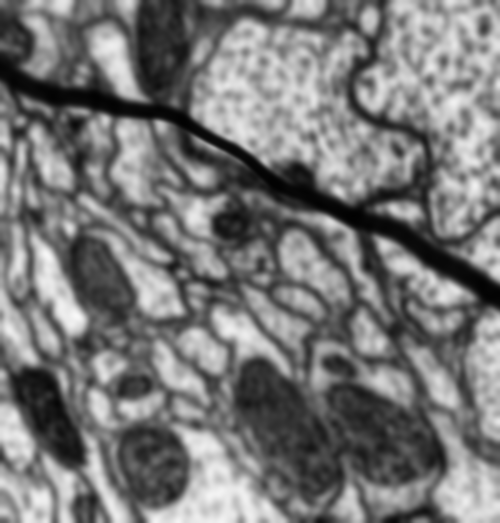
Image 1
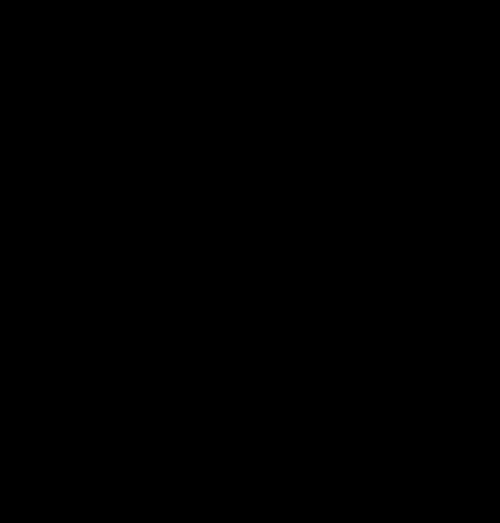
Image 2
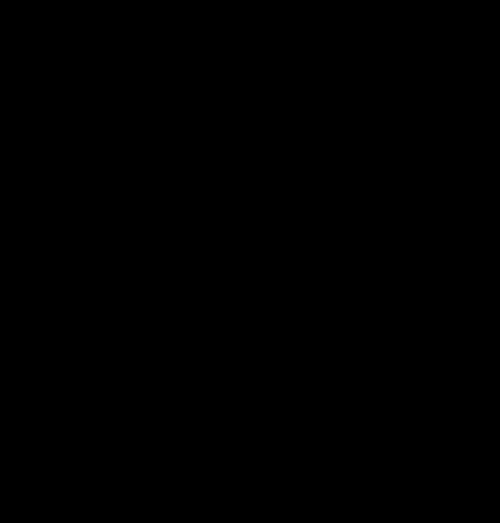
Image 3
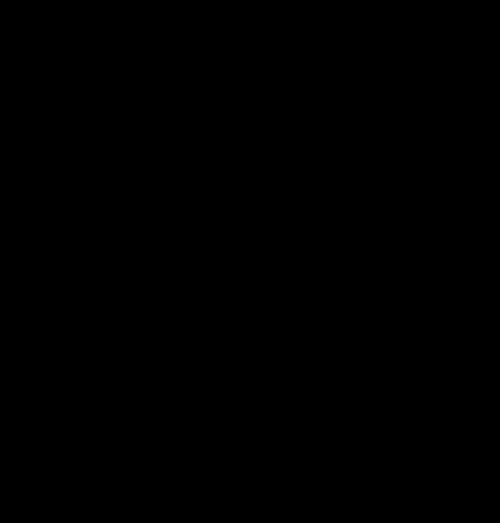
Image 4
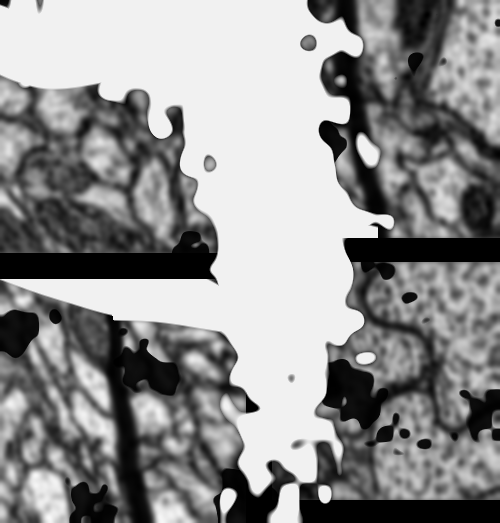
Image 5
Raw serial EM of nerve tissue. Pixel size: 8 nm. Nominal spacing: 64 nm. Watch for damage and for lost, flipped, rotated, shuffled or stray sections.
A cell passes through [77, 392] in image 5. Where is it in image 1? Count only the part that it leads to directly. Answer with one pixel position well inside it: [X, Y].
[99, 405]

